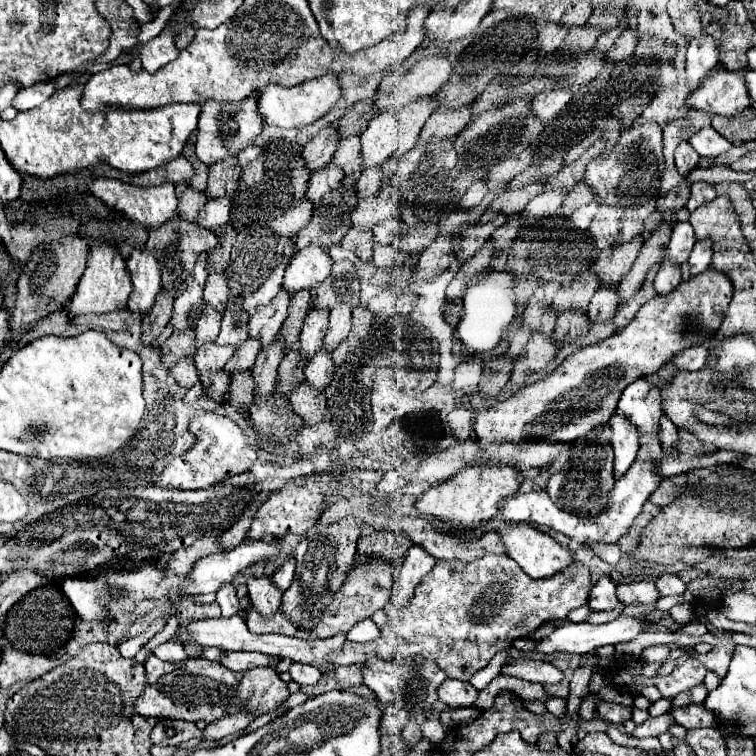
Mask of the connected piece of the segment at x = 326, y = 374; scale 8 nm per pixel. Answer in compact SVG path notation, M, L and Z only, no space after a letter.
M318 351L318 355L310 359L310 363L304 369L304 383L310 385L316 393L324 393L326 397L326 389L332 383L332 375L334 375L332 357L326 357L324 351Z

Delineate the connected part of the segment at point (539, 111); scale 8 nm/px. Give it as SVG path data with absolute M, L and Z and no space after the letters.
M554 89L554 91L546 91L546 93L538 93L532 99L532 115L536 119L540 119L542 123L554 119L564 105L570 101L572 93L568 89Z

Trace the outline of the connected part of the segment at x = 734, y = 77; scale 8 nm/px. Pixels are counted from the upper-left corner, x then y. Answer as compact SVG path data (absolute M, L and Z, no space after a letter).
M714 69L706 77L706 83L702 83L702 89L690 95L684 105L712 115L734 117L750 105L750 99L742 73Z

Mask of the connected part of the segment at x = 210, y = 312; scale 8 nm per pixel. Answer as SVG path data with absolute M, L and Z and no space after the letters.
M204 305L204 313L196 325L196 345L206 345L212 343L218 337L220 331L220 319L222 315L218 311L214 311L210 305Z

